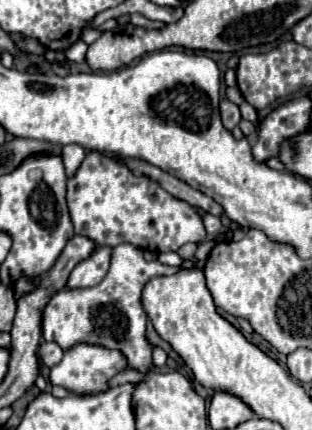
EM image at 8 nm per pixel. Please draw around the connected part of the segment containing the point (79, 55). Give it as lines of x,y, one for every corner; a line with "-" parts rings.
79,39
77,43
73,43
73,45
65,51
65,57
67,57
69,61
77,61
77,63
81,63
81,61
85,59
85,51
87,51
87,45

